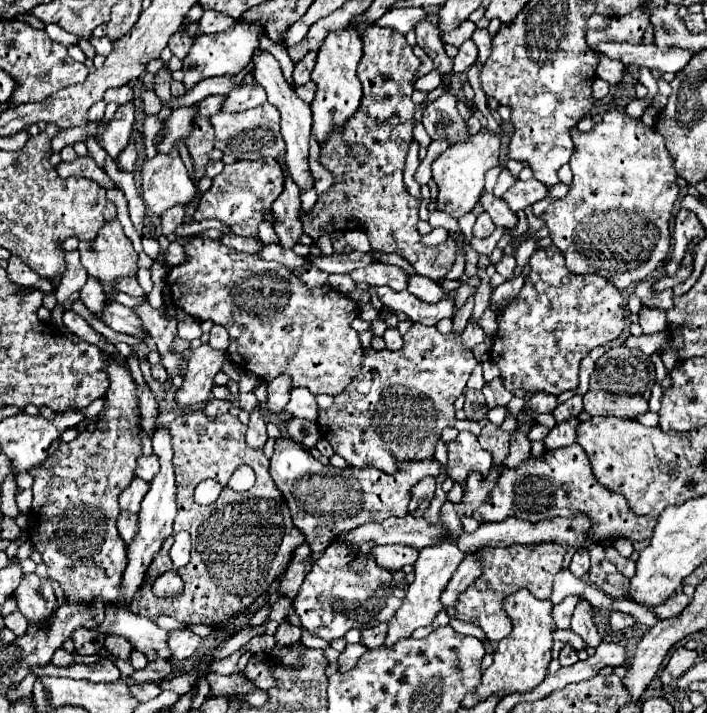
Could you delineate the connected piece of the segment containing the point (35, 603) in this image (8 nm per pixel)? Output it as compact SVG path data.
M37 573L25 575L13 597L17 601L19 611L29 621L41 621L49 617L49 611L53 611L53 607L57 607L57 597L53 593L51 583L47 579L41 579Z

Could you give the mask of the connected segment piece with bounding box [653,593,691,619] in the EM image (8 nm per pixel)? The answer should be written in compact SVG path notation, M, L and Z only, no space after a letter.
M677 593L677 595L669 597L665 603L653 607L653 611L655 611L661 619L669 619L669 617L679 615L689 603L691 603L691 597L687 597L685 593Z

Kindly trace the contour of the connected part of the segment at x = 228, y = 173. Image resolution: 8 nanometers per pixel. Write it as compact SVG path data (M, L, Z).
M255 159L255 161L235 161L233 165L225 165L225 169L213 177L209 191L203 193L197 211L193 215L195 221L203 219L219 219L225 227L241 237L257 239L257 227L265 221L267 211L273 201L283 193L285 173L277 159Z

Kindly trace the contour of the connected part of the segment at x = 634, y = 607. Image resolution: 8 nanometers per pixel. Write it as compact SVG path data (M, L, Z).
M623 599L623 605L619 605L619 609L613 609L613 611L614 610L630 614L637 622L649 627L654 626L659 621L659 618L648 608L641 607L640 605L637 605L637 603L633 603L626 599Z

